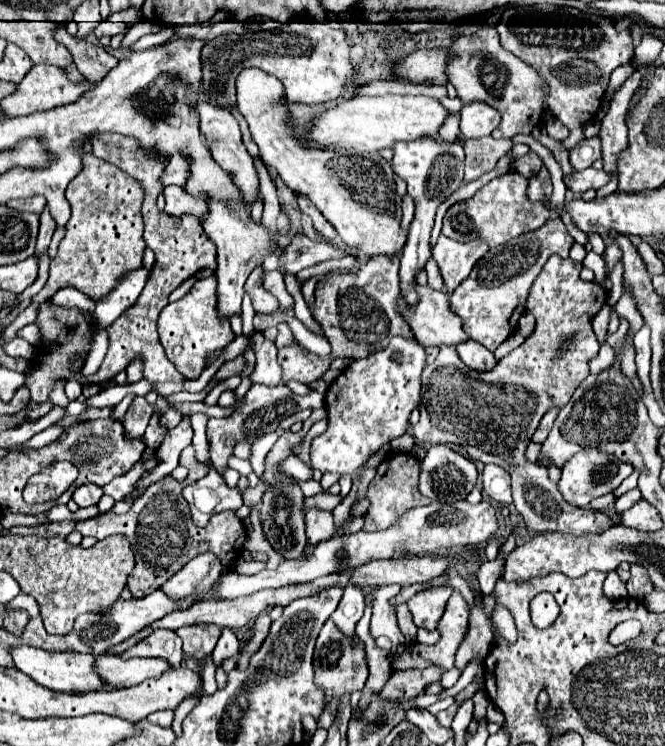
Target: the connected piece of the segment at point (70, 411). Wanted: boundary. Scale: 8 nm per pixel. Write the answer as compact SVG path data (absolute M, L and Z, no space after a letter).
M76 399L71 401L64 409L66 415L79 415L91 408L90 405L87 404L87 399Z

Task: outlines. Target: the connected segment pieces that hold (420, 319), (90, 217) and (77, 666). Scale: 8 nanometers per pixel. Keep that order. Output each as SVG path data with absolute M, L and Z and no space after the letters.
M419 285L419 307L413 307L411 313L407 313L407 303L403 303L403 297L399 297L399 309L415 339L419 339L423 347L457 347L469 339L463 329L463 321L451 311L447 293Z
M85 155L81 171L67 187L67 201L71 205L71 219L65 225L67 233L59 243L55 259L51 259L51 273L45 287L33 297L36 303L51 299L63 287L75 287L93 301L99 301L129 271L143 265L147 245L143 241L143 217L139 215L143 203L139 181L95 155Z
M17 645L11 651L13 657L13 667L25 675L29 675L35 683L51 689L51 691L65 691L65 693L89 693L89 691L99 691L101 689L101 679L95 677L93 671L93 655L87 653L51 653L51 651L43 651L37 647L29 647L29 645Z

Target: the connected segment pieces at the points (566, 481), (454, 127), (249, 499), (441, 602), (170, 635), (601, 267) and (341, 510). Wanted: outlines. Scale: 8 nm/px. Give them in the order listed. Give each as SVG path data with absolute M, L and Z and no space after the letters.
M579 451L577 455L571 457L571 461L565 463L561 473L563 475L559 481L559 491L563 493L565 501L575 507L587 507L591 503L591 499L611 493L615 487L619 487L621 481L633 473L633 467L627 463L621 463L619 459L613 459L613 455L607 455L601 451Z
M459 113L451 115L451 117L445 119L445 121L447 121L447 123L443 123L443 127L439 129L439 137L441 137L441 139L447 139L447 141L459 139Z
M259 483L257 487L247 487L247 489L243 491L243 505L249 507L249 515L251 515L251 511L253 511L253 505L257 505L257 503L261 501L265 489L267 489L267 485L265 485L265 483Z
M429 587L415 593L407 601L415 625L433 631L445 611L449 595L451 595L451 587Z
M159 629L159 631L153 631L147 639L137 643L135 647L127 649L121 657L123 659L131 659L131 657L159 657L159 659L169 661L171 667L179 667L181 659L183 659L181 639L177 637L175 631Z
M587 253L585 261L583 261L585 267L593 269L595 275L597 275L597 281L603 283L605 281L605 261L601 255L595 255L595 253Z
M353 483L353 489L349 493L349 497L339 504L332 512L335 526L339 529L344 521L347 519L350 509L355 501L355 495L357 495L357 485Z

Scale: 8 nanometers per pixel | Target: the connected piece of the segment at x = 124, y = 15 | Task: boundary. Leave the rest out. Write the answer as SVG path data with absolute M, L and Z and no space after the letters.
M127 9L127 11L121 11L121 13L113 13L109 17L109 21L123 21L123 23L137 23L141 21L143 15L139 9Z

